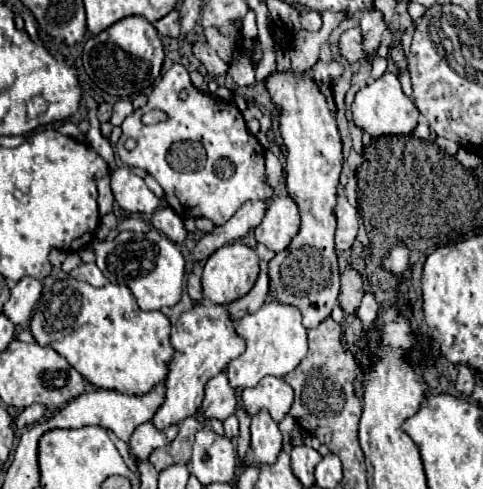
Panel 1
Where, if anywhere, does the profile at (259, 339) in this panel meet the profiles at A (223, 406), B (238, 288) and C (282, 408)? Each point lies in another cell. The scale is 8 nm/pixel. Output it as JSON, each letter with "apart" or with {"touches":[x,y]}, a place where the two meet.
{"A":{"touches":[230,383]},"B":"apart","C":{"touches":[259,381]}}

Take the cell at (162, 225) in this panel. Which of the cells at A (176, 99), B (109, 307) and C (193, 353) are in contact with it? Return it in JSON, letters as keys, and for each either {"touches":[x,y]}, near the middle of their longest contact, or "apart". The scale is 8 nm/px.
{"A":{"touches":[175,212]},"B":"apart","C":"apart"}

